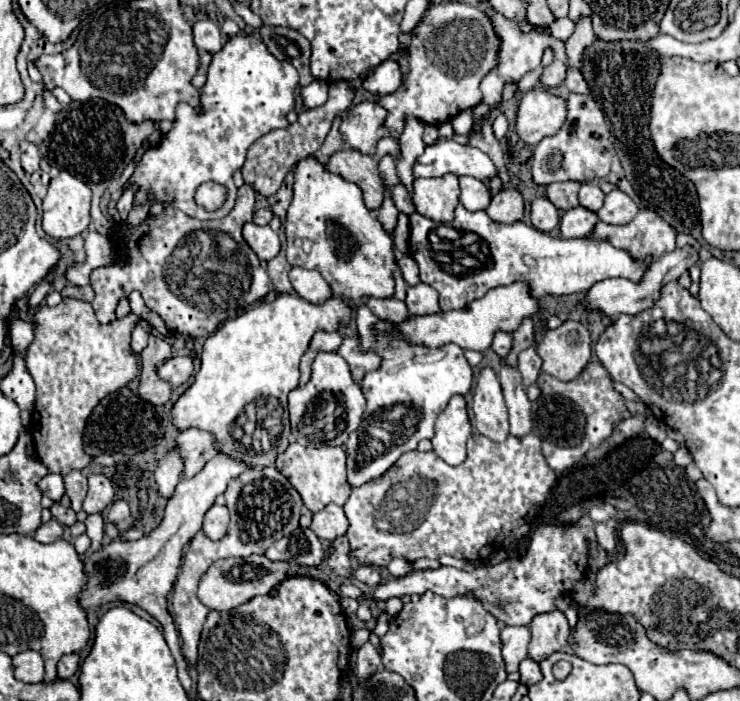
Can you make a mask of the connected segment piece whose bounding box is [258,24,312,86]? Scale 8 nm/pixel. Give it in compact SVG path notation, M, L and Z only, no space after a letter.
M260 26L258 30L260 40L264 40L268 52L272 52L272 56L276 56L278 60L288 60L300 74L300 86L310 84L312 76L310 76L310 68L308 68L308 60L310 60L310 42L298 34L292 28L280 28L280 26Z

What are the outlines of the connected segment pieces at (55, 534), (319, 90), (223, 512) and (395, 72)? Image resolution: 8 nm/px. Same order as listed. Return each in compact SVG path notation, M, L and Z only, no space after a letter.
M52 518L50 522L40 524L32 538L38 540L38 542L54 542L54 540L58 540L60 536L62 536L62 526Z
M314 80L310 86L306 86L306 88L300 90L300 96L302 96L302 102L304 102L306 110L318 108L328 98L328 84L322 82L322 80Z
M214 504L214 506L206 512L206 516L204 516L204 526L202 526L202 530L204 530L204 534L206 534L210 540L220 540L220 538L226 534L228 520L230 520L228 508Z
M386 60L382 62L366 80L364 80L364 88L370 92L370 94L376 94L376 96L386 96L386 94L392 94L400 88L402 80L400 80L400 68L396 62L392 60Z

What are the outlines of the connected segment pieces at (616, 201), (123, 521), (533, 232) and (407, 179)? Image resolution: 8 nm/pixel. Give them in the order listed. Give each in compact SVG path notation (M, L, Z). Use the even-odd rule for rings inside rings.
M612 190L604 198L604 206L600 208L598 218L600 218L600 222L612 224L612 226L622 226L622 224L628 224L636 214L638 214L638 206L630 200L630 196L626 196L620 190Z
M116 500L112 506L110 506L110 512L108 512L108 522L112 522L118 530L128 530L130 528L130 508L124 500Z
M462 204L456 208L456 218L450 222L450 226L462 236L466 236L466 242L446 246L444 250L448 250L448 254L444 252L442 256L440 252L436 254L432 250L430 242L430 232L436 230L438 224L418 212L410 216L408 252L418 262L420 280L436 288L436 292L440 294L442 310L462 308L464 304L484 296L490 288L506 286L516 280L528 282L536 296L546 294L564 296L574 292L586 292L592 284L614 276L640 282L644 272L648 270L648 264L652 262L652 258L638 260L630 252L614 248L608 240L598 240L592 236L564 240L564 238L552 238L524 222L496 224L484 210L468 212ZM462 248L466 248L468 252L462 252Z
M406 118L404 130L398 138L398 144L402 150L402 158L398 162L398 174L400 174L400 182L406 186L410 194L412 194L412 182L414 182L412 164L420 156L420 152L424 152L426 148L426 144L422 142L422 130L424 130L424 124L420 120Z

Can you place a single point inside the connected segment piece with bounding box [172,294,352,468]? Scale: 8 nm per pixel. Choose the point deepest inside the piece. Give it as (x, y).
(257, 354)

